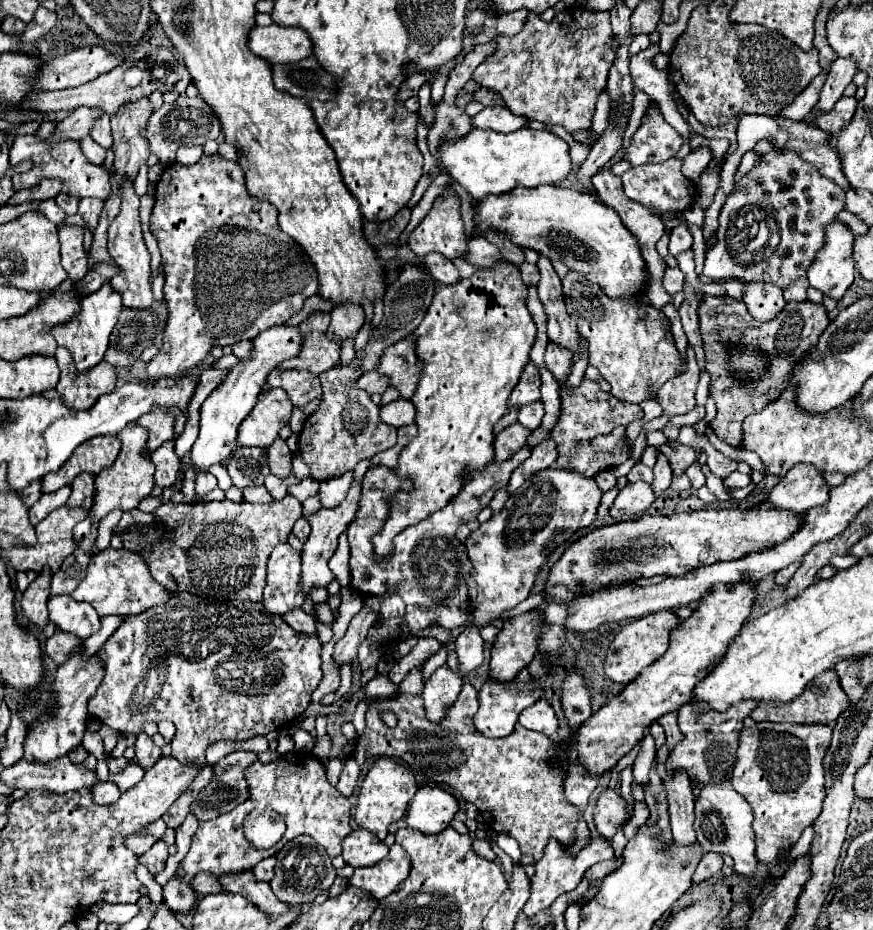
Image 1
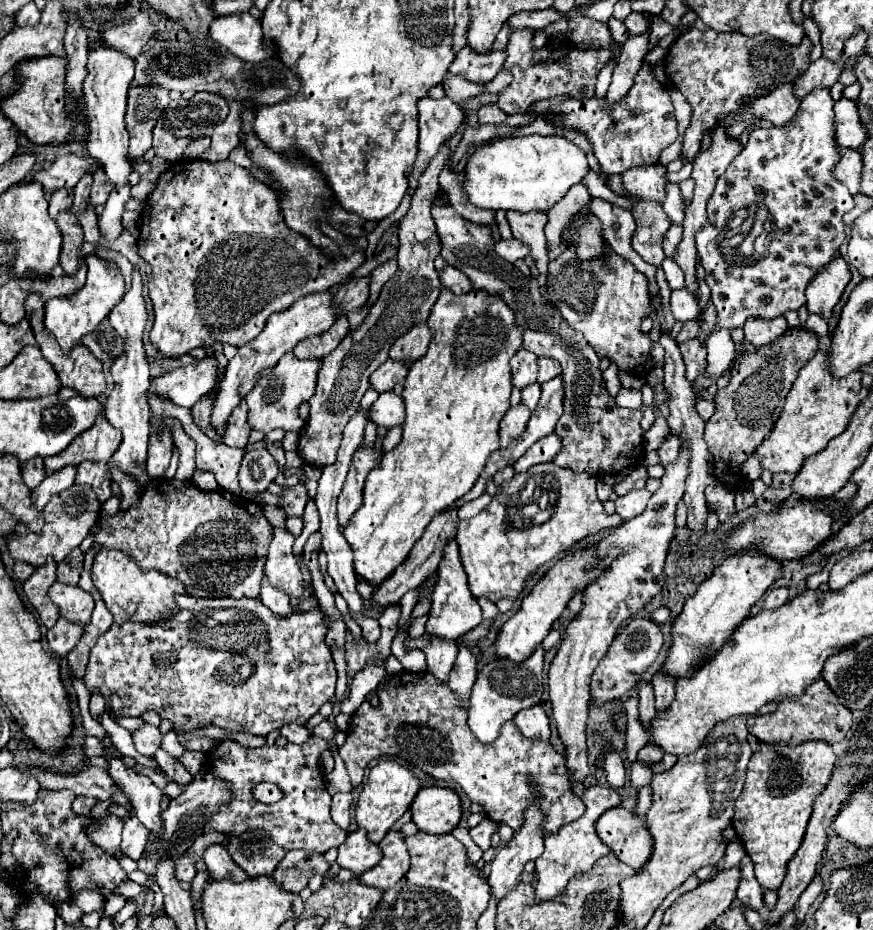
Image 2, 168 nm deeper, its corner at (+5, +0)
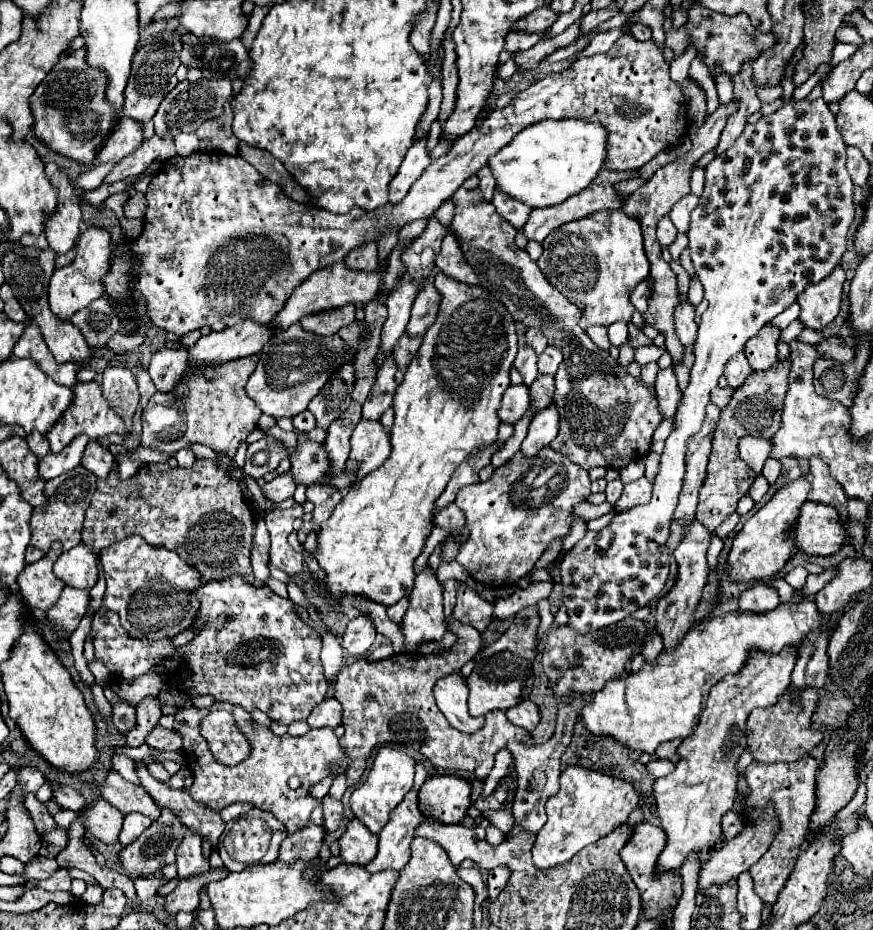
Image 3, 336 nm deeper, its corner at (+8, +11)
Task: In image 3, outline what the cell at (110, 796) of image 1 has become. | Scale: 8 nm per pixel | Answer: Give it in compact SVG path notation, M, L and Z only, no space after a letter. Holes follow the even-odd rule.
M57 785L53 793L55 793L55 801L61 805L61 809L79 811L85 805L85 799L79 793L75 793L71 787L67 787L67 785Z

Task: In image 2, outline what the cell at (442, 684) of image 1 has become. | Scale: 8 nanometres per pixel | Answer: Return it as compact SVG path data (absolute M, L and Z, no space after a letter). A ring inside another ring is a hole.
M418 638L418 640L408 640L406 642L406 650L414 650L420 648L426 654L426 662L428 662L428 672L432 676L436 676L436 680L448 684L448 672L456 660L458 654L458 646L450 640L438 640L438 638Z

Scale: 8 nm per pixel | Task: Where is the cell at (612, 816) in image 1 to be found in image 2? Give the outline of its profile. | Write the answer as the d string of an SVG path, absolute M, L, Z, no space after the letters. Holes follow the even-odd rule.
M624 806L608 808L596 822L596 834L622 862L632 864L634 870L640 870L652 854L652 838L644 820Z

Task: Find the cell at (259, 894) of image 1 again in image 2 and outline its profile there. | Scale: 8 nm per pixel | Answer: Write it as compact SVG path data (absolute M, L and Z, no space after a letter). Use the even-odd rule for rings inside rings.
M212 844L204 852L204 862L208 866L210 878L212 880L232 880L232 882L242 882L250 878L228 854L228 850L222 844Z

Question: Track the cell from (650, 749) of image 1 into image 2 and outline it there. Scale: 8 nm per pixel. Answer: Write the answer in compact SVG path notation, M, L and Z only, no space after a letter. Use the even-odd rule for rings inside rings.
M644 684L638 692L640 696L640 724L648 724L648 720L652 720L652 716L656 714L656 708L654 708L654 690L652 690L652 684Z

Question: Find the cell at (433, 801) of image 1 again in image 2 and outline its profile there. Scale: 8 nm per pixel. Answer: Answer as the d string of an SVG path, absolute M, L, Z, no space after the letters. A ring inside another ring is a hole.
M420 788L410 812L418 830L426 834L446 834L460 822L460 798L452 788Z

